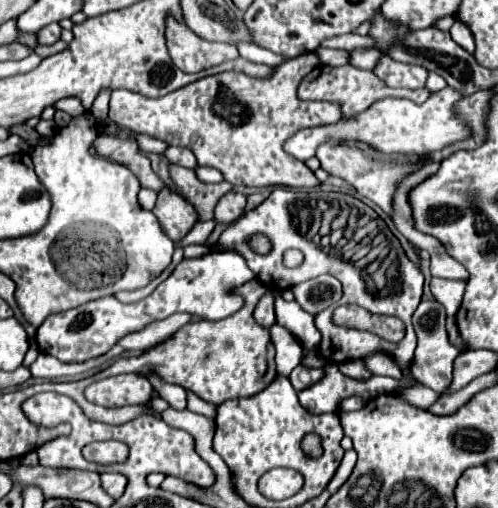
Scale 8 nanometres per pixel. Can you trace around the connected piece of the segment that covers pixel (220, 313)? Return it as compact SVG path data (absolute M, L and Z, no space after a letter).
M209 252L201 258L185 258L149 298L135 304L121 304L115 296L105 296L65 314L53 314L37 329L36 342L43 346L45 354L51 354L61 362L85 362L105 354L125 334L137 332L147 324L163 320L175 312L187 312L211 322L223 320L243 306L243 298L233 290L253 278L255 274L235 252Z

